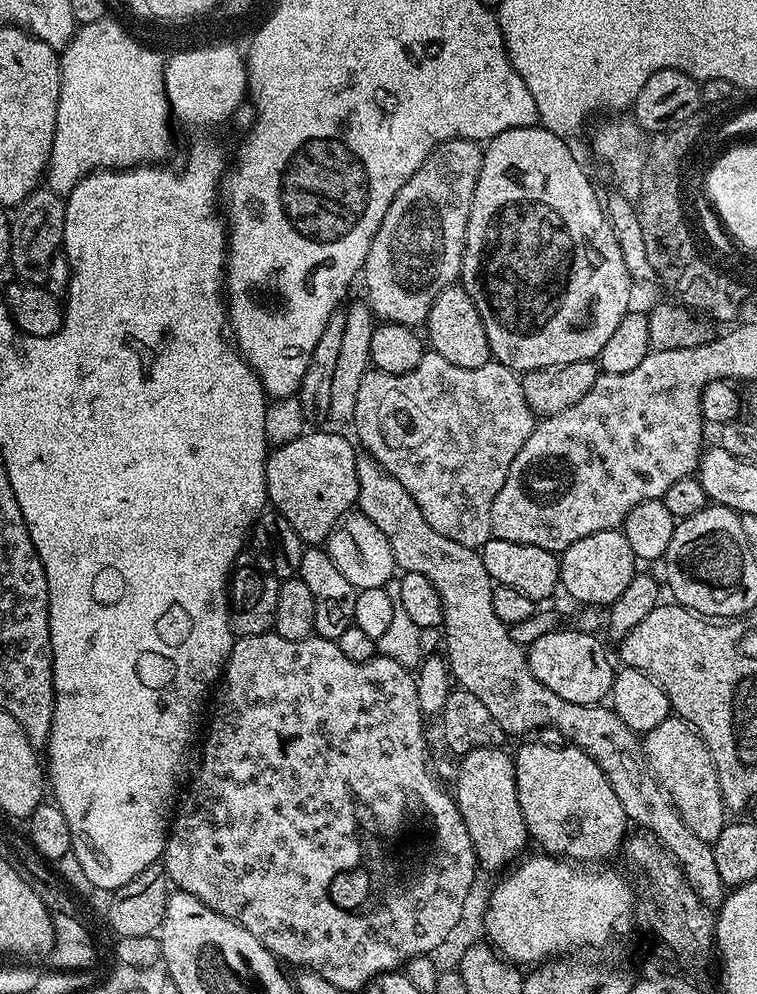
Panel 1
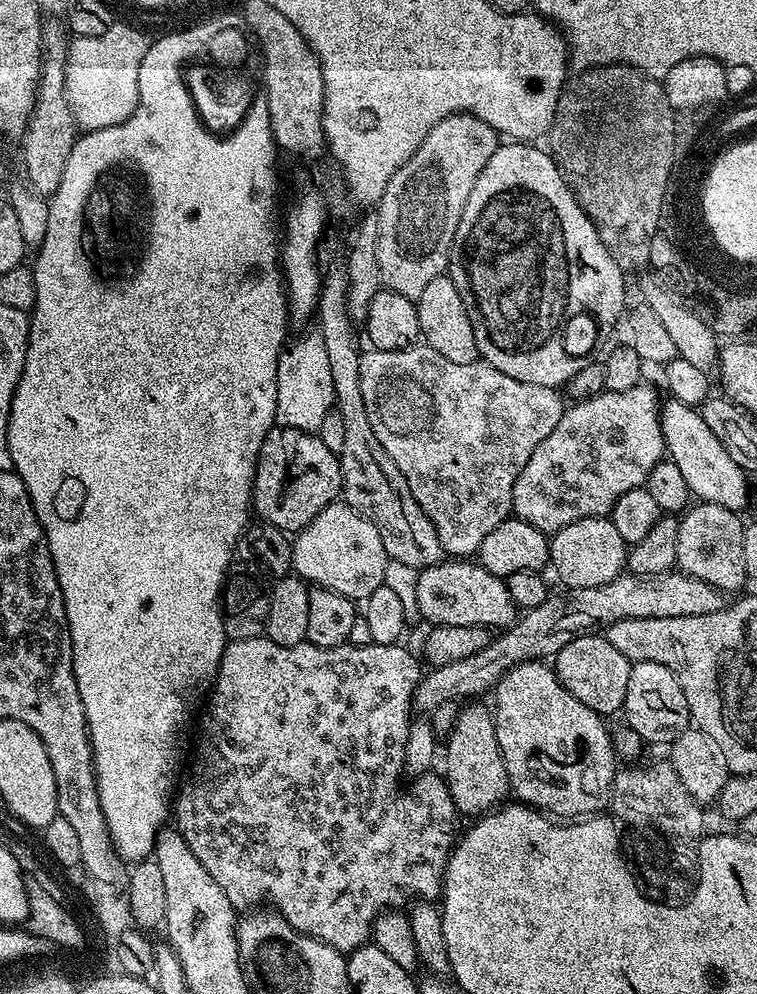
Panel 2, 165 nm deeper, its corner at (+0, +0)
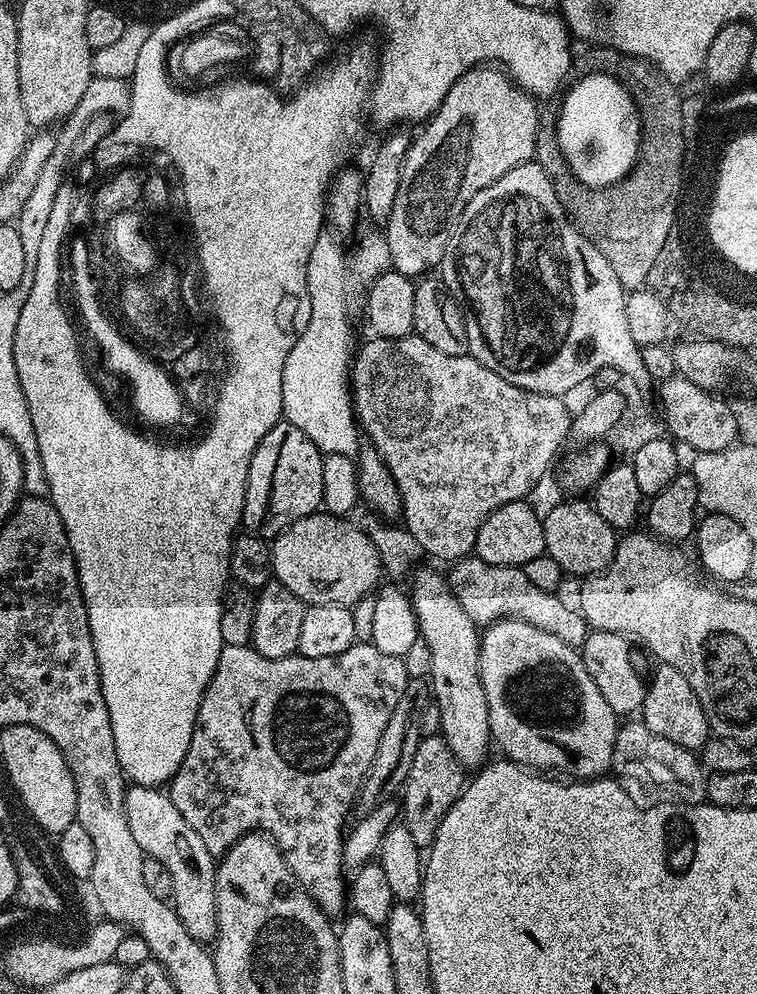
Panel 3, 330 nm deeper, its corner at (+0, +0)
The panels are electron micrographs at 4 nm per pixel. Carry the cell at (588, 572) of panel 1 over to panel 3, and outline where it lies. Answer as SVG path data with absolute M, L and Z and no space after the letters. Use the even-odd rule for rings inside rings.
M564 498L547 513L543 513L544 550L569 577L595 576L614 558L618 532L598 514L595 504L584 498Z

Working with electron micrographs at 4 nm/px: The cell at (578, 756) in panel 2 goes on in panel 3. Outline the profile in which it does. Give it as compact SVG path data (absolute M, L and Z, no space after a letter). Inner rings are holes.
M498 620L489 624L480 638L480 677L490 710L492 739L512 763L528 770L547 770L572 778L600 778L611 769L618 731L617 714L610 710L610 702L602 698L602 690L594 686L594 678L586 674L579 651L566 646L562 638L554 638L554 634L546 634L546 630L538 630L538 626L521 620Z

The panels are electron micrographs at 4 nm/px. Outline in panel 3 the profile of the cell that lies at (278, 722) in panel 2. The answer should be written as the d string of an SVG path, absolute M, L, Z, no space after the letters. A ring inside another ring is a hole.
M357 642L350 646L350 650L342 650L342 654L334 654L330 658L306 658L299 654L293 654L286 658L262 658L262 654L258 654L248 644L242 646L230 646L225 644L224 649L220 651L218 658L218 666L216 672L212 676L212 681L206 686L202 702L198 706L198 718L194 726L194 734L190 738L190 746L186 750L186 758L182 758L182 766L178 766L178 770L173 774L170 783L167 785L166 791L168 797L174 802L174 806L178 806L178 814L182 814L182 818L186 818L186 822L190 822L190 827L194 829L194 834L198 834L198 838L202 838L202 842L206 846L206 850L210 850L213 858L219 858L227 852L230 846L234 846L234 842L238 842L248 832L263 832L275 842L280 851L280 855L284 857L286 866L290 866L290 870L294 874L294 878L298 878L300 885L308 891L310 898L321 910L323 910L329 918L336 918L343 908L346 908L346 877L342 868L342 854L346 835L346 825L344 826L344 815L354 808L357 803L357 793L360 791L360 785L364 781L364 776L371 766L371 760L374 758L375 750L378 748L378 742L381 741L382 732L386 728L386 724L390 719L390 714L394 711L394 706L398 705L398 700L402 698L403 692L407 688L409 677L406 674L406 666L403 659L394 654L382 654L382 650L378 650L371 642Z

